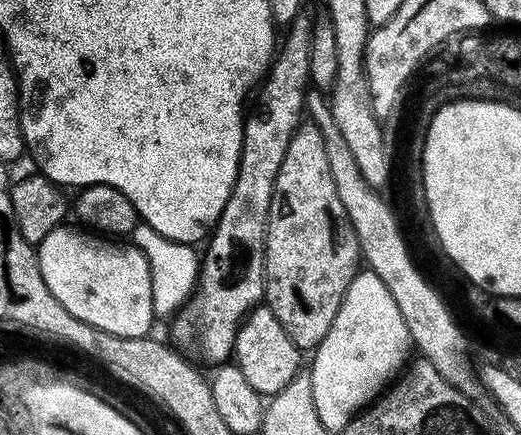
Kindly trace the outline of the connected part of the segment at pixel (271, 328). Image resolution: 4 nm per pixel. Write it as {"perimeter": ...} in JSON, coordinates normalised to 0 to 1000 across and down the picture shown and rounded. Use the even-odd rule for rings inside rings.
{"perimeter":[[[514,703],[488,706],[466,729],[451,772],[445,828],[468,857],[468,869],[476,869],[484,897],[497,901],[503,913],[528,910],[545,897],[545,887],[553,887],[553,878],[560,878],[582,844],[580,818],[560,777],[553,777],[545,749],[537,749],[537,731],[530,731]]]}

